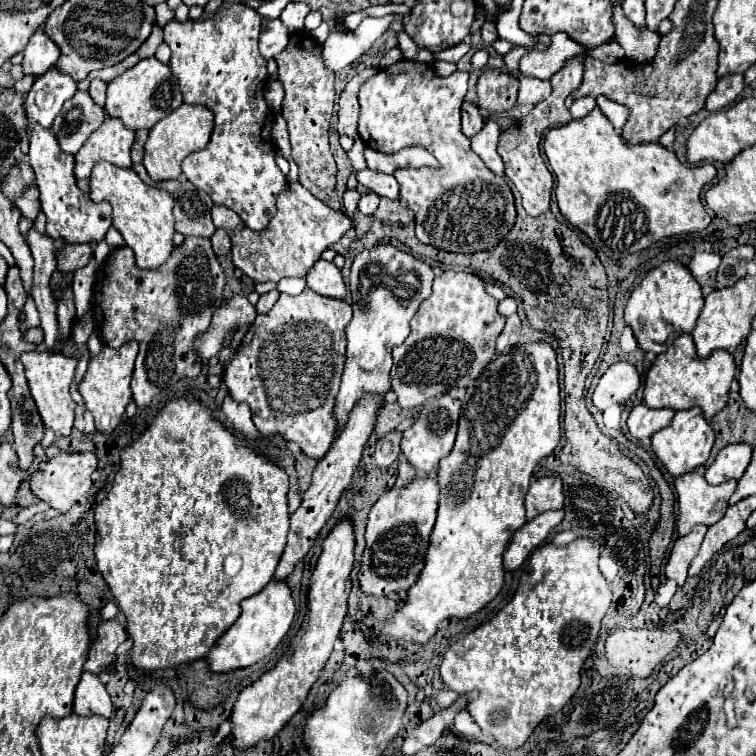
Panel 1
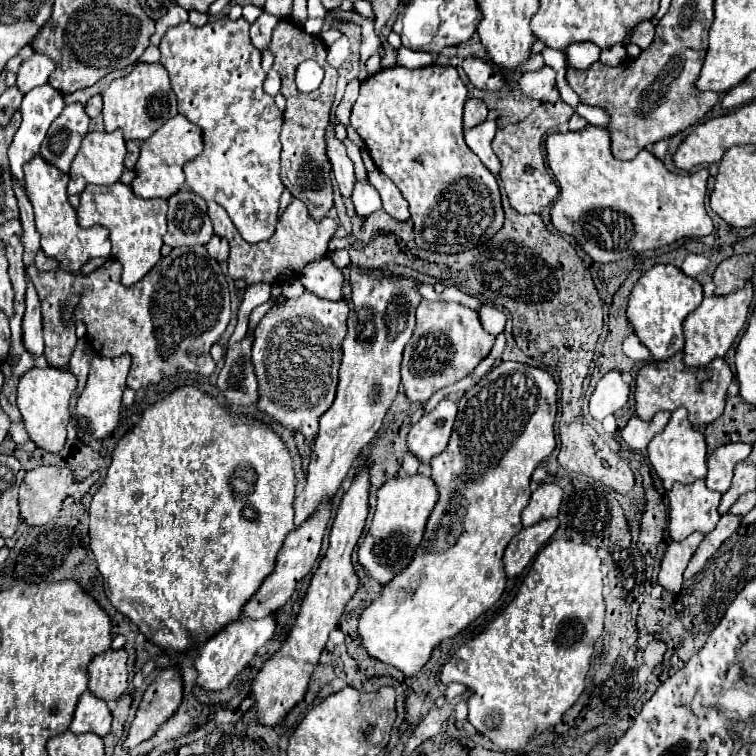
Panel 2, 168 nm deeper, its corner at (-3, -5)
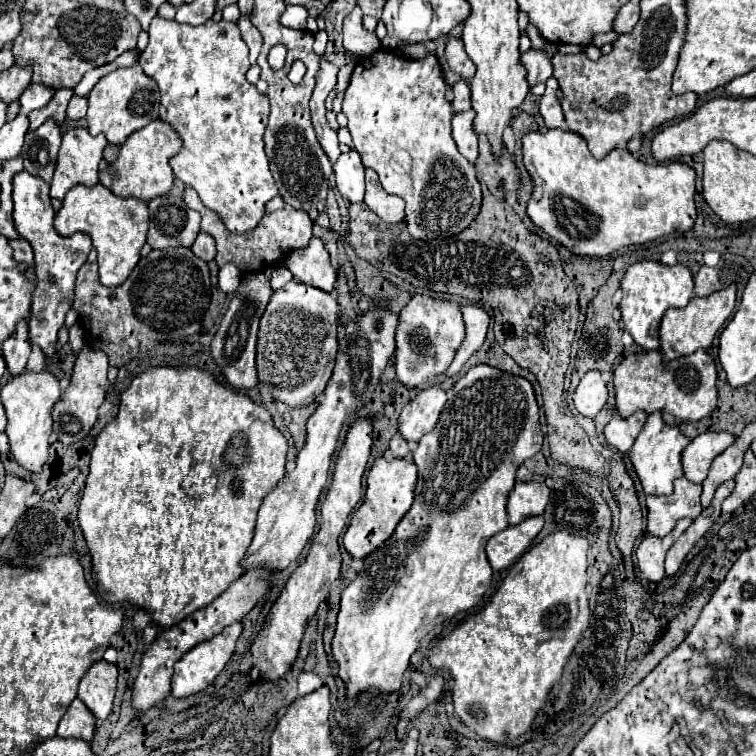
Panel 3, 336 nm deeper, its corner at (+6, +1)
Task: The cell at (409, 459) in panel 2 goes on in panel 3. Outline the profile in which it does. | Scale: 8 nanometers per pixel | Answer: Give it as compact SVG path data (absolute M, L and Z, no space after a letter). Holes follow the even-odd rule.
M394 434L392 440L390 440L390 454L392 454L394 458L404 458L408 452L410 452L410 450L408 450L406 440L404 440L400 434Z

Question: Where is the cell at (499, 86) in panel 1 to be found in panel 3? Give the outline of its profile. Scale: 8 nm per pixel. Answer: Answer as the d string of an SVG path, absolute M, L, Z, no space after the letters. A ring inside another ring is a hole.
M448 38L446 42L446 60L450 70L458 72L464 80L470 80L476 72L476 66L472 66L472 60L466 56L462 40L460 38Z

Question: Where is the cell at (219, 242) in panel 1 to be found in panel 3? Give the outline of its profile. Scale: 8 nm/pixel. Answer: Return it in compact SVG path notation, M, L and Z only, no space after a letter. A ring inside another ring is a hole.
M204 232L198 234L198 238L196 238L196 242L192 244L190 250L192 250L200 260L204 260L204 262L210 262L210 260L214 258L214 254L216 254L216 246L214 246L214 242L212 242L212 236L208 236L208 234L204 234Z

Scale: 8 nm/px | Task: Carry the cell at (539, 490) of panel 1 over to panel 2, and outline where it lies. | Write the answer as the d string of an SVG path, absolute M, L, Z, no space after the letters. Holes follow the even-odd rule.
M539 484L531 494L529 506L521 514L523 526L533 526L539 520L557 516L561 500L563 500L563 490L557 484Z

